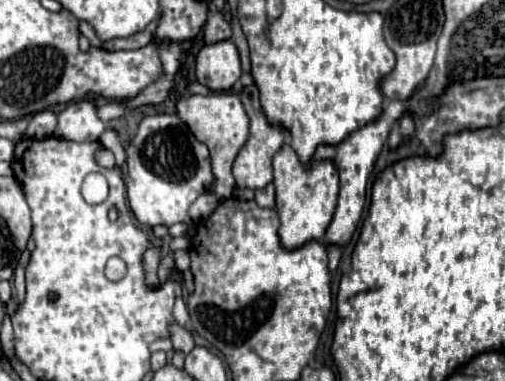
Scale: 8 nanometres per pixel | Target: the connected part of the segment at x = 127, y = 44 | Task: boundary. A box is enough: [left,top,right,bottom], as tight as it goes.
[112,19,158,51]

